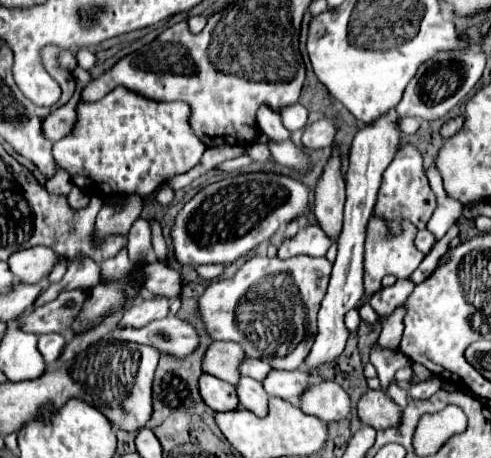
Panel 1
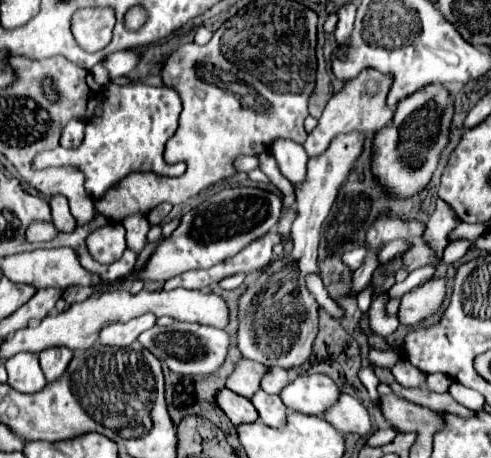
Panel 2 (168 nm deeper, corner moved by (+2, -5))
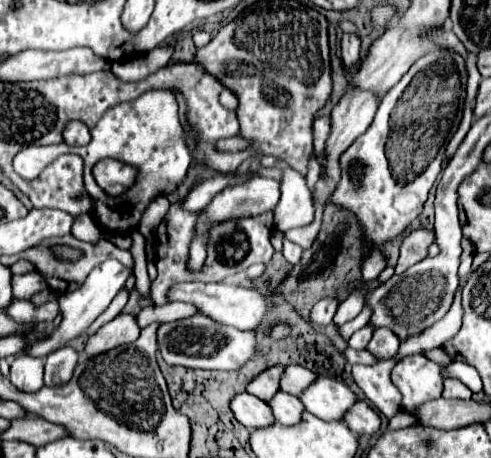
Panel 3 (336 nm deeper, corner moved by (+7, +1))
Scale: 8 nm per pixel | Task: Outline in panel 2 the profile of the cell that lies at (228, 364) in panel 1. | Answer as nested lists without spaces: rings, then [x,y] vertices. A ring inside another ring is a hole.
[[[238,358],[232,374],[226,378],[226,388],[244,398],[252,398],[252,394],[260,388],[260,378],[266,374],[266,370],[268,368],[264,364]]]

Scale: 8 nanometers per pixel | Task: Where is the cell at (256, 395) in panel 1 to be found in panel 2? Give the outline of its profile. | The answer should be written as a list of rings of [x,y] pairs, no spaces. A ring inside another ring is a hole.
[[[258,390],[258,392],[254,392],[250,402],[258,410],[258,416],[266,426],[272,426],[272,428],[282,428],[284,426],[286,406],[282,404],[282,400],[278,396],[270,396],[270,394]]]

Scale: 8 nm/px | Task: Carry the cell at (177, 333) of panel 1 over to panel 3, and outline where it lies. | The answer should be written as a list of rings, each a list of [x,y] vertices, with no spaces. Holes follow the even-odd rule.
[[[195,314],[185,320],[167,322],[157,332],[159,350],[167,364],[203,370],[227,370],[237,372],[257,354],[257,338],[253,332],[243,332],[233,326],[213,322],[205,314]]]

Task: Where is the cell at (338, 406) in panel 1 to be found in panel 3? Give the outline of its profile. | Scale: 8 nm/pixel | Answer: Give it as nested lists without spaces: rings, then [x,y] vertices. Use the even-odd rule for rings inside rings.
[[[361,400],[345,414],[345,422],[355,434],[373,436],[381,428],[379,414],[367,402],[361,402]]]

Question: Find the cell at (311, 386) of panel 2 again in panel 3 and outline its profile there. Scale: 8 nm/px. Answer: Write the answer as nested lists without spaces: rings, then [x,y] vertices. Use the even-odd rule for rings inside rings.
[[[319,376],[317,382],[311,384],[299,398],[307,412],[327,422],[343,420],[345,412],[357,402],[357,396],[343,382],[329,376]]]

